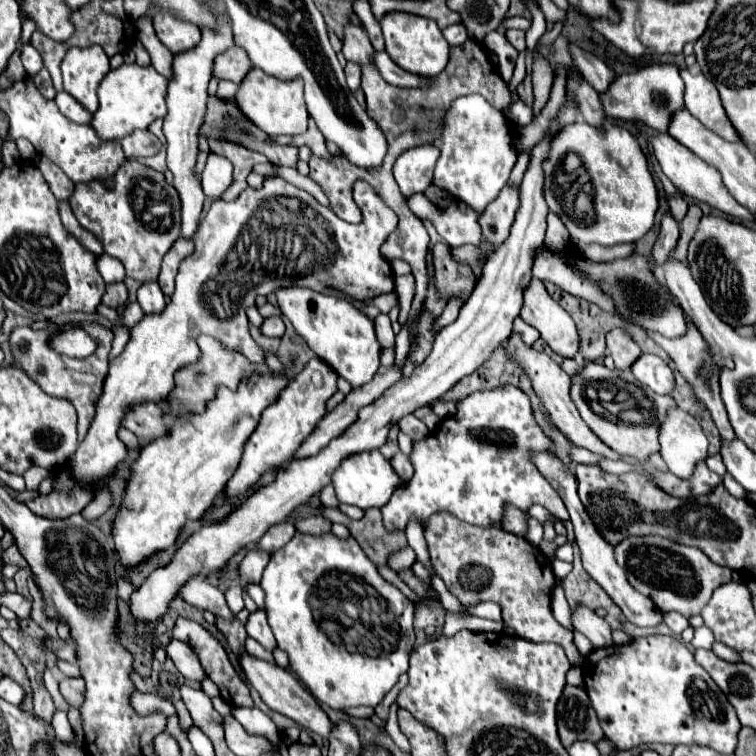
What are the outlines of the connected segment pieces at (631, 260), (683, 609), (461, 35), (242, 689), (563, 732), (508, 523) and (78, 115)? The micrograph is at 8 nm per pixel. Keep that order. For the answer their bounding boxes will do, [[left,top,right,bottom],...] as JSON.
[[580,256,686,338],[614,536,732,618],[442,24,468,46],[174,618,254,708],[556,684,604,748],[502,508,526,536],[54,92,92,124]]

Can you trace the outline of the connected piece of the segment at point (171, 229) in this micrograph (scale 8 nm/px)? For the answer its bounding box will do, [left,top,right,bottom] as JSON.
[70,158,180,282]

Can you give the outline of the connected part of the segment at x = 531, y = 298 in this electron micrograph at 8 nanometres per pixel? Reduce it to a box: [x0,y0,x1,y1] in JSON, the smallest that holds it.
[520,278,576,358]

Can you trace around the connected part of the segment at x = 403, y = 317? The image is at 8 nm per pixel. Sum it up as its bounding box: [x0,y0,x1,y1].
[394,273,415,325]

